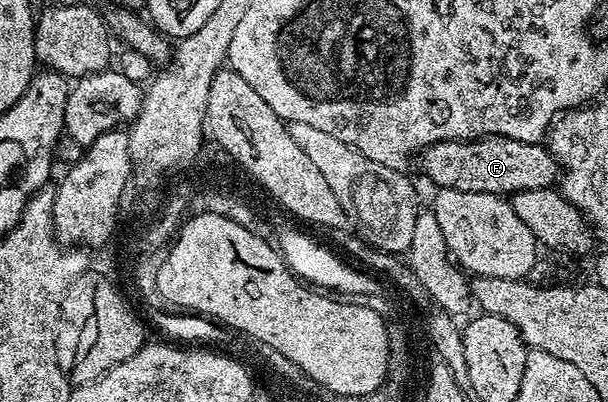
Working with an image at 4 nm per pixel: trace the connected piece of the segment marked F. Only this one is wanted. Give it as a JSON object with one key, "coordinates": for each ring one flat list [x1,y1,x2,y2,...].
{"coordinates":[[487,135,484,139,452,139,432,143,420,152,421,167,434,183,434,188,459,189,471,193,491,193,511,197,523,189,553,187,559,179,559,168,548,146,524,143,502,135]]}

